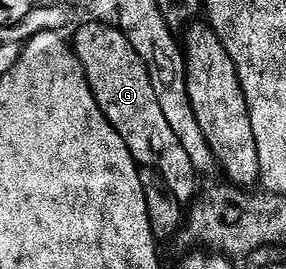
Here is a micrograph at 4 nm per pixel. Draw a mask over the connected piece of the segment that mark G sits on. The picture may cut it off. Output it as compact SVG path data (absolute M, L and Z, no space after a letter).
M88 22L77 32L74 41L76 55L86 72L94 100L118 136L122 136L126 148L130 148L132 158L141 167L160 173L175 201L177 198L185 204L191 203L198 193L194 164L190 164L190 156L186 156L182 144L178 144L178 136L174 136L162 107L158 105L158 96L154 96L154 84L150 84L142 56L134 52L134 44L130 44L124 31L112 26Z

